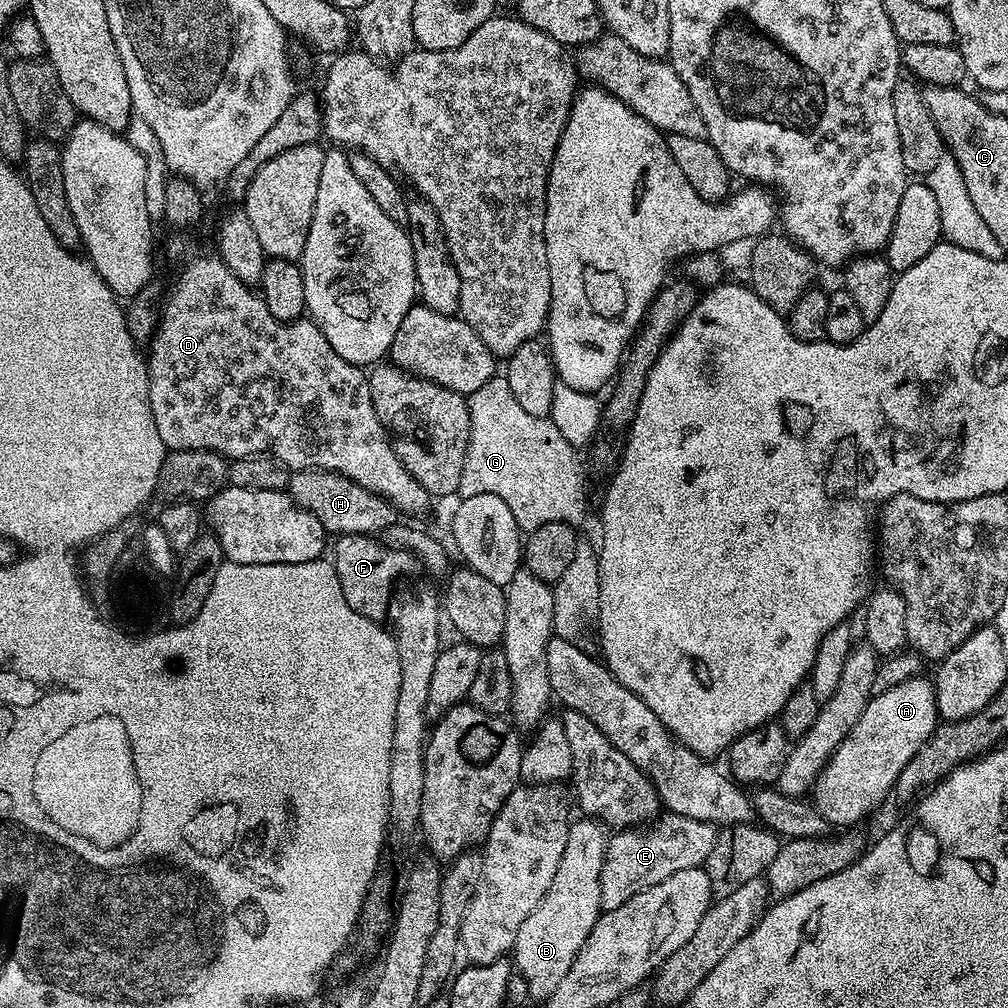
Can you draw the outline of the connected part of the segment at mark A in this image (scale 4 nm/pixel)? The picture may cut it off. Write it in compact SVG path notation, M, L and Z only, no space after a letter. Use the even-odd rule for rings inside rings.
M913 674L906 682L900 682L898 686L890 686L890 690L878 692L869 700L866 710L862 710L862 718L854 722L854 730L842 738L838 750L826 762L826 766L816 779L816 784L810 793L812 807L826 818L829 826L835 826L840 830L848 830L859 820L864 820L884 799L893 795L898 778L902 770L906 770L906 762L922 750L922 746L934 734L938 723L936 711L936 689L931 679L923 680L923 675Z

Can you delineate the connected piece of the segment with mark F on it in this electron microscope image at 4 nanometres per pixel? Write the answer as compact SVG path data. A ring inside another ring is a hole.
M375 535L341 536L335 542L334 563L346 602L350 602L350 607L358 610L358 614L377 622L383 621L389 615L389 605L393 602L392 587L396 584L396 575L414 563L413 557L407 551L388 547Z

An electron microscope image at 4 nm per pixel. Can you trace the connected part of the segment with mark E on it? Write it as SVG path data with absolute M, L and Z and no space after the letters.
M673 814L664 815L647 826L609 835L600 878L600 906L603 911L618 910L618 906L634 898L634 894L650 886L658 886L658 882L666 882L666 878L670 878L670 874L678 874L678 870L707 865L718 835L717 825Z

